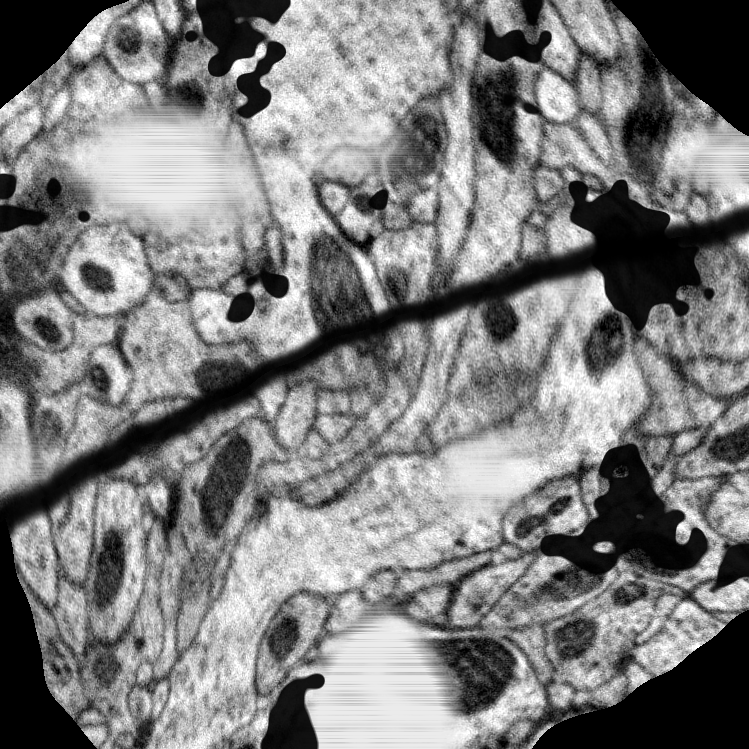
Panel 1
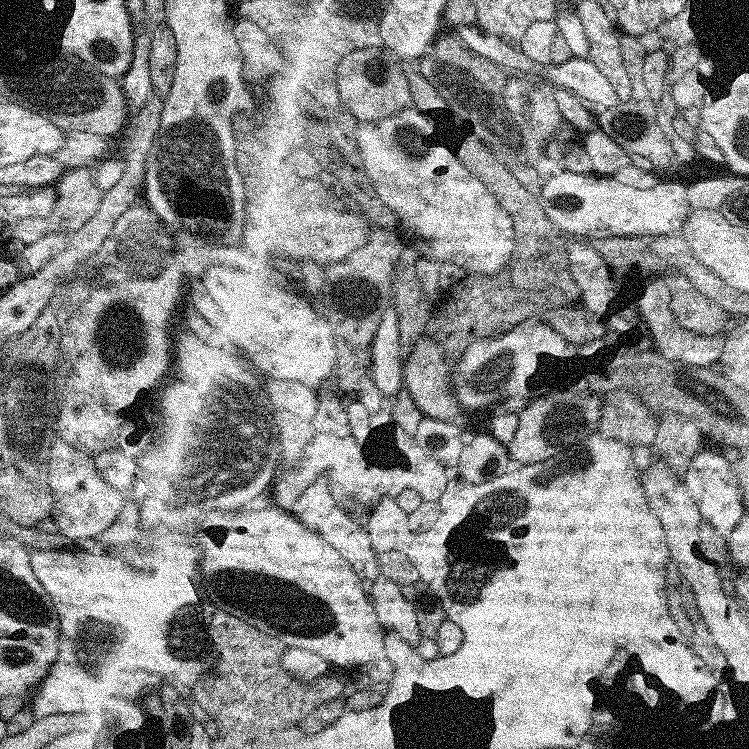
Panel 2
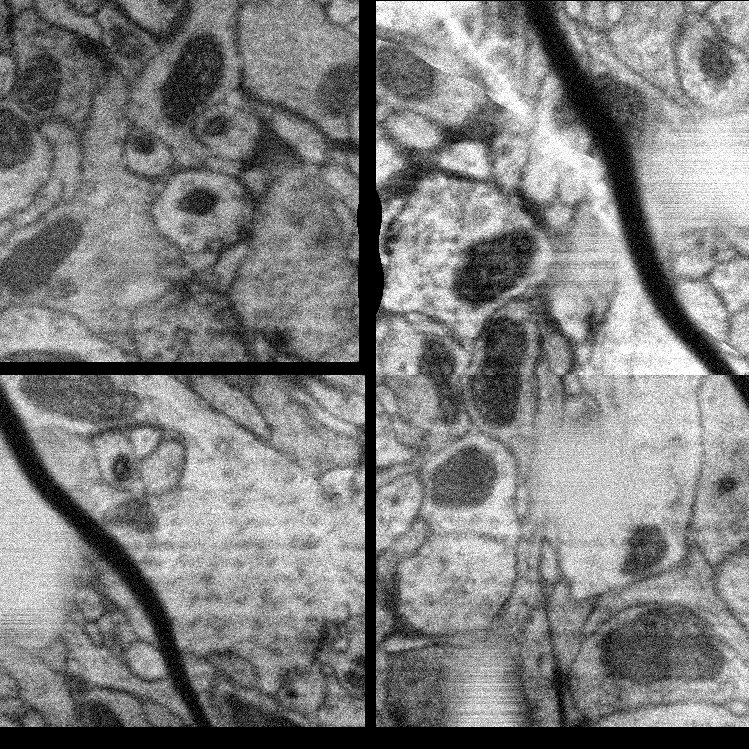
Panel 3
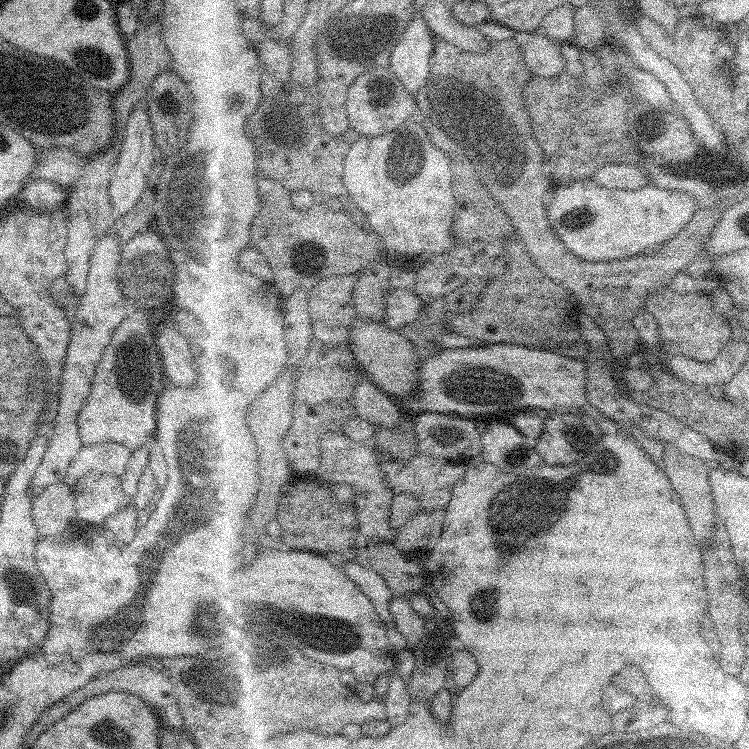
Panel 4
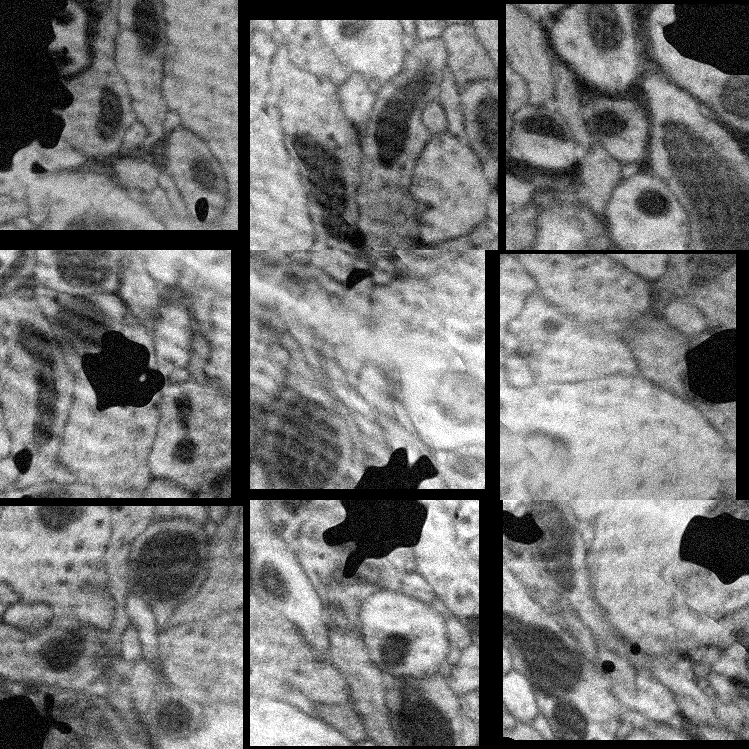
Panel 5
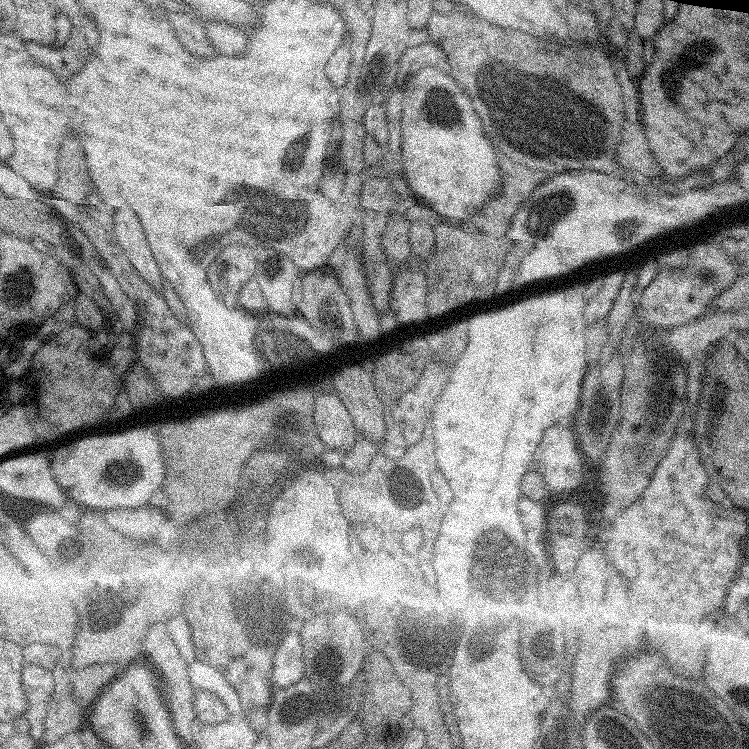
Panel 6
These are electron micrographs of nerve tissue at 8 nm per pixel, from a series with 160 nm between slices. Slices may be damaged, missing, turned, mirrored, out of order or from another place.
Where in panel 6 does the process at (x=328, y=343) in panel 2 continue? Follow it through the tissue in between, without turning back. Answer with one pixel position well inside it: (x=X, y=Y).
(x=518, y=371)

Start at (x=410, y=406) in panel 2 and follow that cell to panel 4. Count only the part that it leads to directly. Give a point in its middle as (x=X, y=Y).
(x=399, y=440)

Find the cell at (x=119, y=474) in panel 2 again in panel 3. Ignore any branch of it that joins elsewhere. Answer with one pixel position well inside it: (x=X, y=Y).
(x=471, y=485)

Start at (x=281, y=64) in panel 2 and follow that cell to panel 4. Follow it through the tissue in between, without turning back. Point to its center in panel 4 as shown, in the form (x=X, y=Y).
(x=277, y=56)

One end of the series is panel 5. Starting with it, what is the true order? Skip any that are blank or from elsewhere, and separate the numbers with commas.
5, 1, 3, 6, 4, 2

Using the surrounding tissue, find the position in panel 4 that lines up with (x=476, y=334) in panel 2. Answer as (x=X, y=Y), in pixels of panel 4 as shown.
(x=458, y=349)

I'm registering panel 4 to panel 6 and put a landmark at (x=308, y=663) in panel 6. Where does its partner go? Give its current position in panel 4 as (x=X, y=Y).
(x=397, y=72)

